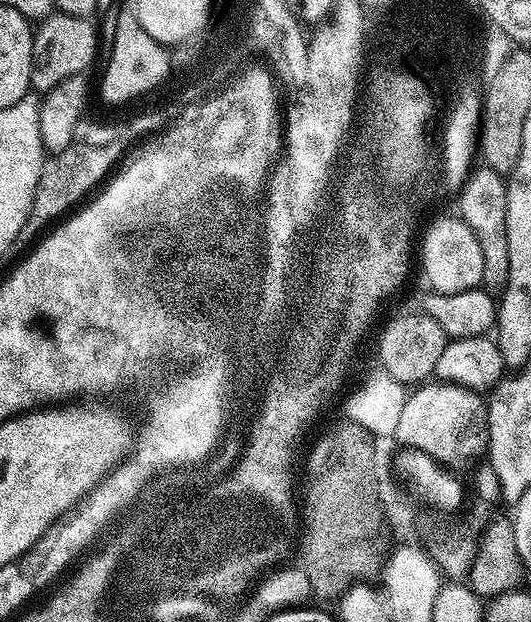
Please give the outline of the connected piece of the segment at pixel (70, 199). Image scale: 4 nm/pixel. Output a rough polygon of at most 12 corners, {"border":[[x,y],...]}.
{"border":[[119,145],[51,153],[36,184],[29,247],[119,165]]}

